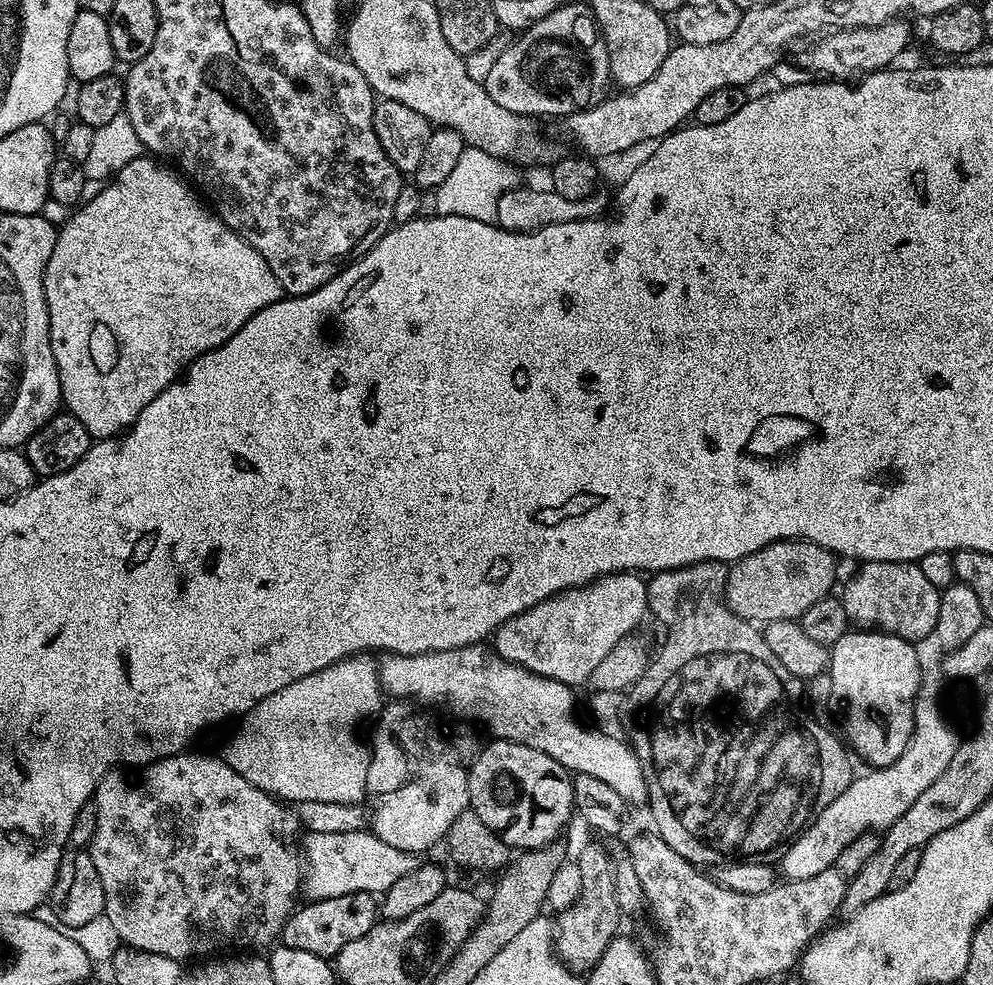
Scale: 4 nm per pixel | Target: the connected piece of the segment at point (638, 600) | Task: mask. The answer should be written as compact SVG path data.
M611 572L609 576L599 576L597 580L589 580L579 588L567 588L565 592L539 600L532 608L527 608L522 614L510 618L500 625L494 633L494 651L511 664L525 668L539 676L549 676L569 686L582 686L588 684L590 674L594 674L598 662L610 654L614 645L625 639L640 624L640 619L645 618L649 611L650 591L645 577L630 572Z

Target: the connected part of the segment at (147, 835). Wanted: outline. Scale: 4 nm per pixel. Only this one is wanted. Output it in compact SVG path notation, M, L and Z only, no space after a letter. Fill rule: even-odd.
M185 750L179 752L177 756L167 756L161 760L155 760L152 764L145 764L135 770L113 770L107 772L96 787L94 803L98 810L98 826L94 830L94 838L90 845L94 870L98 870L98 878L102 878L102 890L104 891L104 914L110 918L111 925L114 926L121 941L128 948L135 951L142 951L140 945L140 876L142 880L164 880L166 888L178 888L174 894L182 894L180 904L184 902L184 926L188 928L188 916L190 916L190 928L198 928L198 932L184 932L180 934L182 942L176 946L176 954L182 954L182 962L188 962L193 956L207 957L211 948L216 948L219 944L224 944L239 928L244 928L249 924L256 931L256 936L260 940L276 940L280 931L284 928L284 923L294 911L297 903L296 892L302 888L302 827L297 820L296 813L291 807L285 806L277 797L264 792L258 786L246 782L242 774L238 774L219 755L203 756L200 752Z

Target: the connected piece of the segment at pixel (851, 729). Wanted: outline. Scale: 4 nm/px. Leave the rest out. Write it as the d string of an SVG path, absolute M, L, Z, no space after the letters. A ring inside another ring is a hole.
M849 630L838 642L830 648L830 673L833 678L833 697L844 707L844 732L848 735L847 743L850 745L851 751L861 756L872 768L885 768L890 766L902 754L902 750L906 750L908 739L912 737L912 729L914 727L914 712L910 705L915 701L916 693L920 691L920 682L922 679L922 671L920 672L920 656L916 653L917 645L911 640L904 640L900 636L894 636L891 632L881 632L879 630L860 630L864 632L855 632Z

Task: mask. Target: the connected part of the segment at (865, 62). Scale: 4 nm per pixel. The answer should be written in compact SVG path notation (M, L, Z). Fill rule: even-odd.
M897 18L874 28L833 31L816 42L818 44L809 52L805 63L813 73L822 72L834 78L842 72L840 68L845 68L849 74L883 71L897 61L895 59L905 50L910 40L910 28L904 22Z

